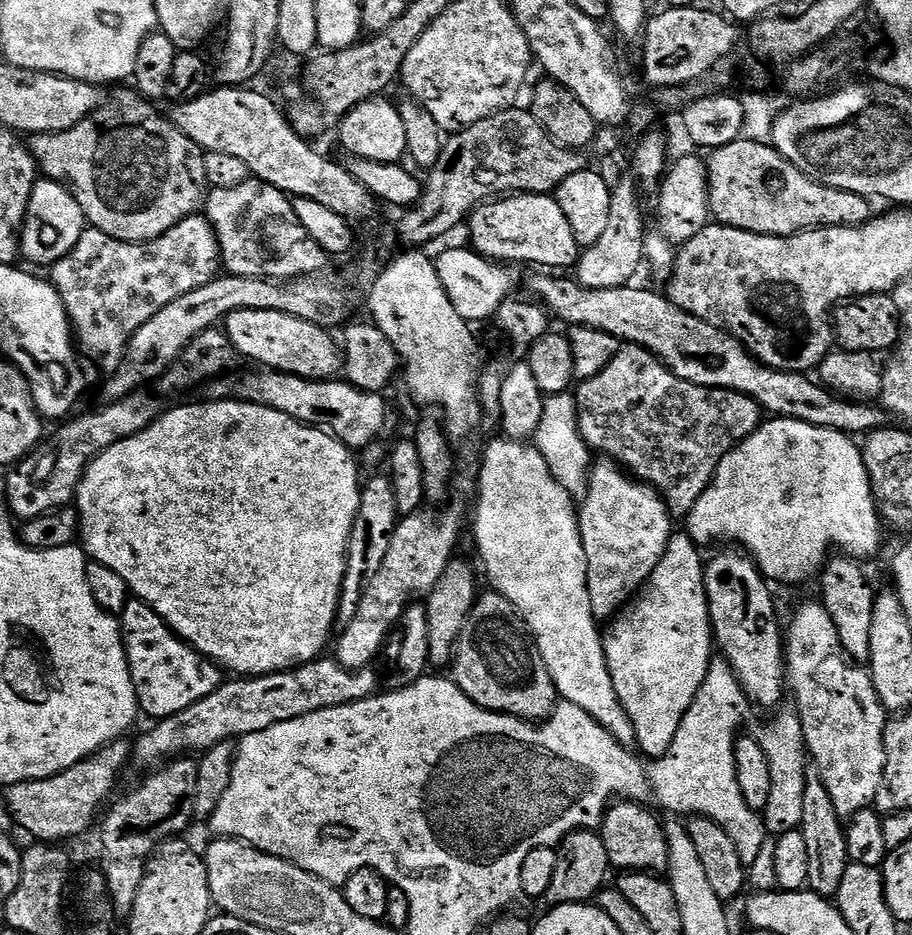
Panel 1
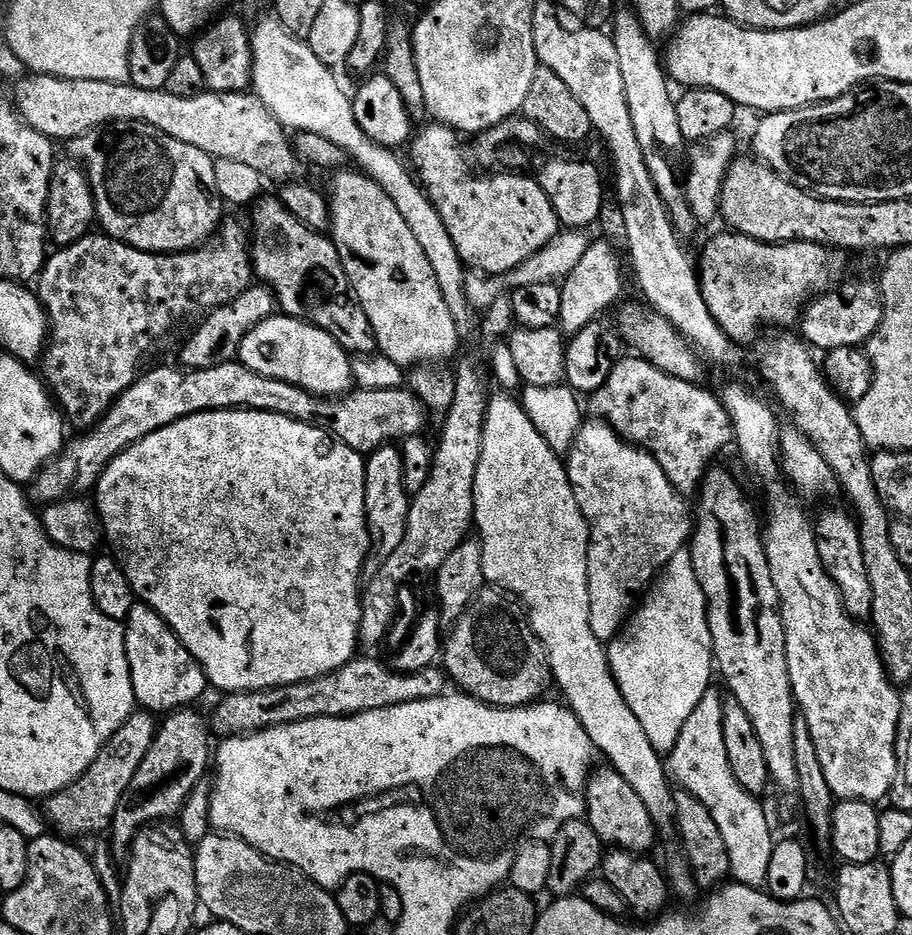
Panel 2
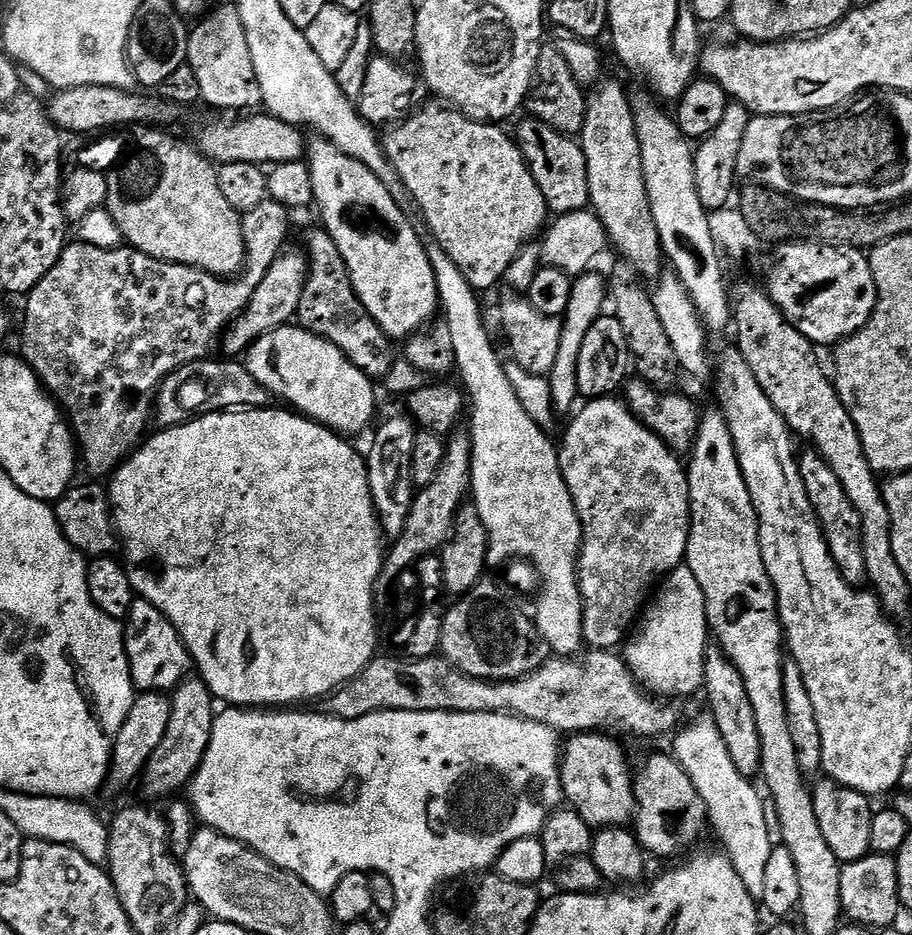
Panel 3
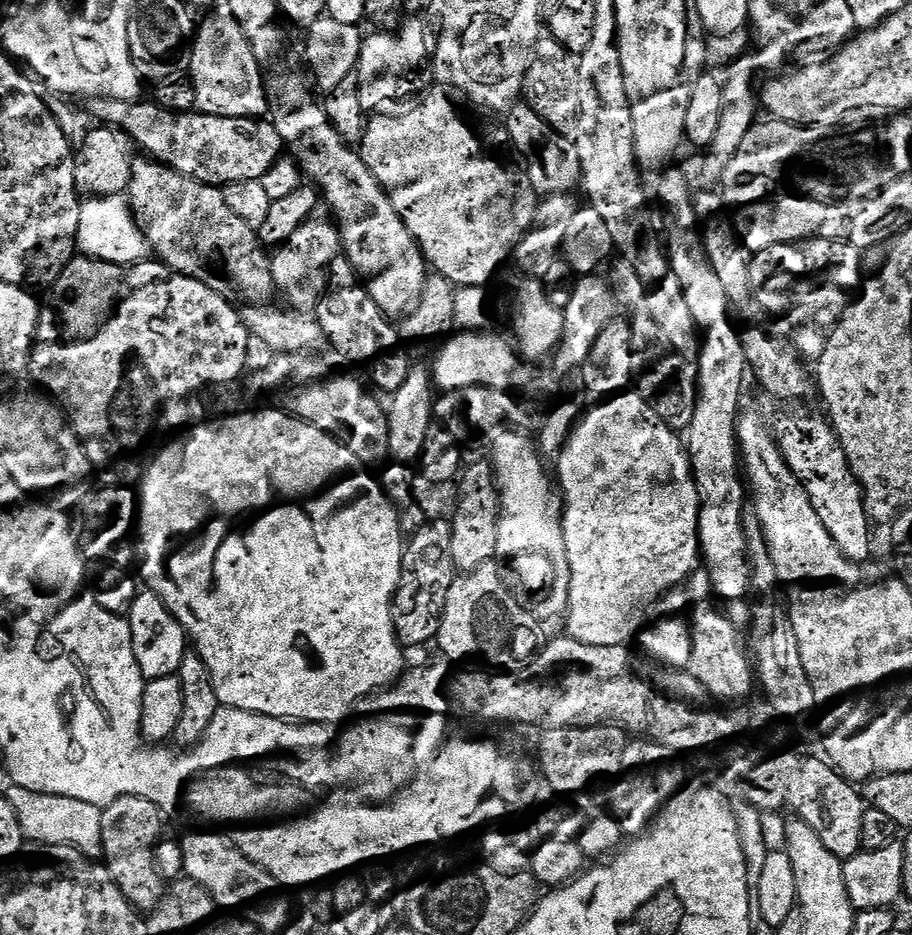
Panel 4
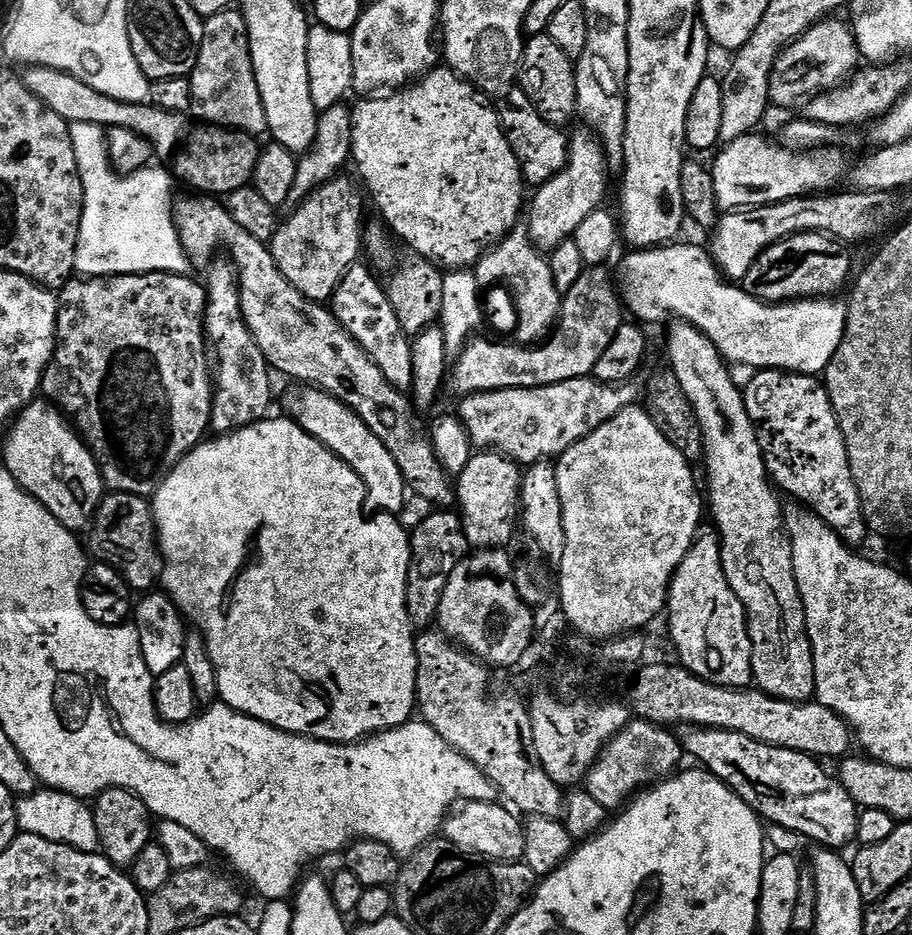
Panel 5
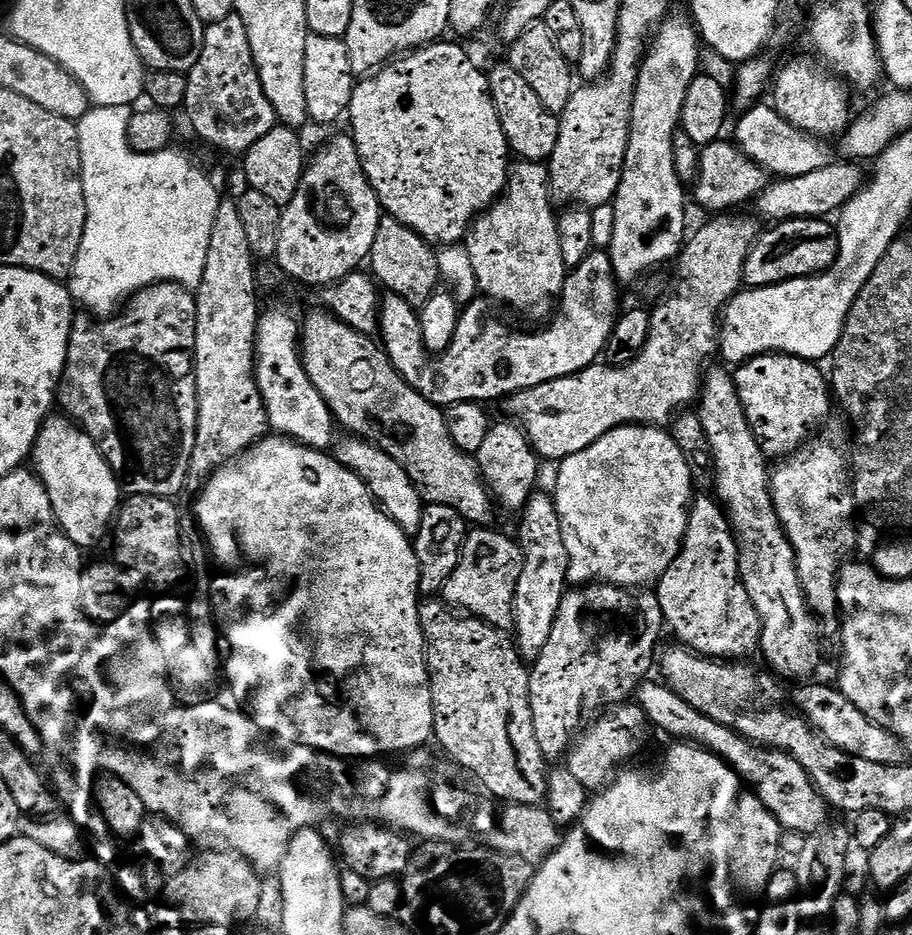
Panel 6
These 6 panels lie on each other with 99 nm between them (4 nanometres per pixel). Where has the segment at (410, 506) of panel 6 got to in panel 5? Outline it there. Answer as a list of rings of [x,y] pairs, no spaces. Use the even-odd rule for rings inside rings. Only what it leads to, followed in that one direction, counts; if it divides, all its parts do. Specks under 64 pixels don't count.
[[[325,390],[312,391],[316,392],[308,392],[300,400],[304,407],[304,429],[328,445],[336,456],[342,457],[359,474],[368,491],[371,507],[380,508],[376,510],[384,514],[400,514],[404,508],[406,485],[398,462],[394,462],[394,454],[390,454],[382,438],[341,397]]]

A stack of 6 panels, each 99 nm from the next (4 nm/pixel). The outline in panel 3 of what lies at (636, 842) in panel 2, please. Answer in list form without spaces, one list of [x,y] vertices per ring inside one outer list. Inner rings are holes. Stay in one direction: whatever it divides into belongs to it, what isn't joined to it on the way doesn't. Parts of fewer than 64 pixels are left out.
[[[594,731],[569,735],[560,762],[565,801],[594,830],[631,825],[636,815],[633,769],[628,769],[623,746],[614,737],[604,735],[608,734]]]

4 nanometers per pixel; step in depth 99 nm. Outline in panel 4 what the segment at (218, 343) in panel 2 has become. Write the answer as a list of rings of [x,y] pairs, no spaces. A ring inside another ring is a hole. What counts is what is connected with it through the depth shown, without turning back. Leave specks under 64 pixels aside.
[[[323,211],[313,212],[310,218],[302,222],[302,226],[298,226],[298,230],[294,230],[294,234],[290,234],[287,242],[279,245],[270,256],[277,293],[285,296],[287,303],[298,312],[312,312],[315,309],[324,287],[328,285],[328,267],[342,252],[340,229],[336,227],[335,219]]]

